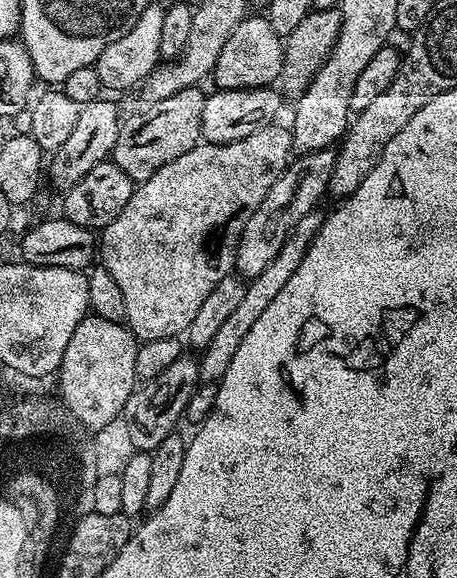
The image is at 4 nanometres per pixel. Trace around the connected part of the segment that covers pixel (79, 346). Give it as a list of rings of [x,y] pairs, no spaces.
[[[89,314],[79,322],[61,357],[59,399],[82,429],[98,430],[125,411],[127,398],[138,387],[135,354],[139,341],[125,324]]]

